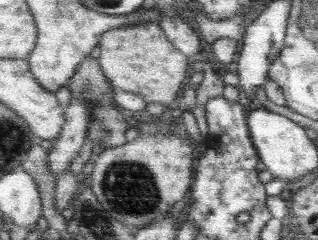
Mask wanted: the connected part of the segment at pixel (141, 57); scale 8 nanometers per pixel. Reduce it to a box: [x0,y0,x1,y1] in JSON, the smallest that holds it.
[96,23,187,112]

